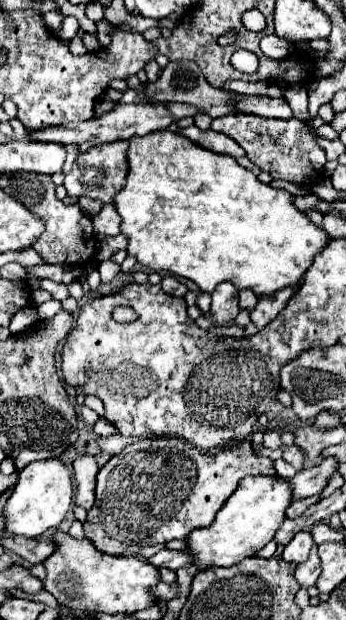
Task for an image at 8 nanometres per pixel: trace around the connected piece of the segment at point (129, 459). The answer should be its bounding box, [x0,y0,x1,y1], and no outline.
[84,437,274,555]

